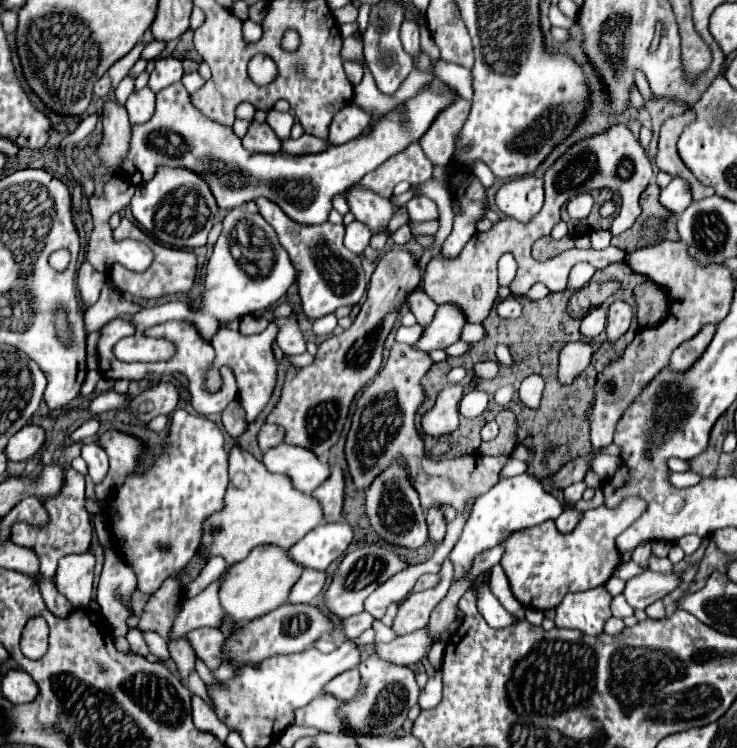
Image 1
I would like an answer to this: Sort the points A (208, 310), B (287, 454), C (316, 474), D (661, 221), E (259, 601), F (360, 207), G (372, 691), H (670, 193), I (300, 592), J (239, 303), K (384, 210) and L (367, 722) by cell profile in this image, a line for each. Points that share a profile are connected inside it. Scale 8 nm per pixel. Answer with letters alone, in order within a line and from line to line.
A J
B C
D
E
F K
G L
H
I

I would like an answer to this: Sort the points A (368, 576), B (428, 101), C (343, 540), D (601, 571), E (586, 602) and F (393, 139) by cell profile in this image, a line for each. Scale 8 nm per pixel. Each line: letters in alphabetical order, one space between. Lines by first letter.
A
B F
C
D
E

